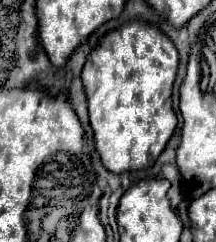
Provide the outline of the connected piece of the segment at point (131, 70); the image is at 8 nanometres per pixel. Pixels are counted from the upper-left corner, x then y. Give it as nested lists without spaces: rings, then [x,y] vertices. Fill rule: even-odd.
[[[128,21],[108,33],[90,53],[82,83],[88,99],[90,125],[102,165],[112,173],[150,169],[176,129],[172,85],[178,71],[174,43],[154,25]]]

